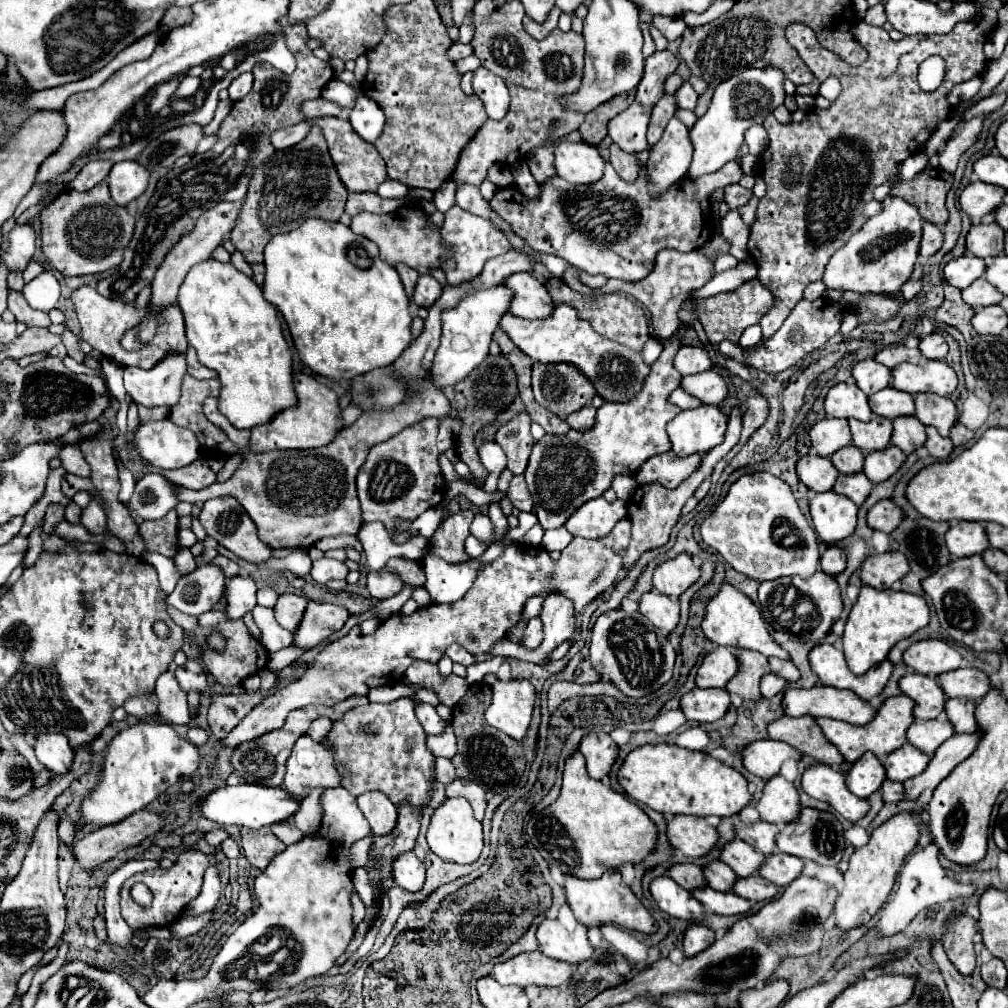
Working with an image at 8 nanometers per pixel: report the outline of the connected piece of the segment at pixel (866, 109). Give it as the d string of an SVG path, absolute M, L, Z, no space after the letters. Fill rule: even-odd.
M985 7L983 13L988 13L988 27L983 22L981 29L979 21L973 19L969 23L959 23L947 37L919 33L901 41L893 41L883 27L861 21L855 25L855 37L869 51L869 57L859 67L847 65L839 55L825 49L811 27L799 23L787 27L787 39L815 77L817 67L827 67L827 75L835 73L843 89L827 109L813 107L807 111L801 123L783 125L777 123L773 115L767 115L763 121L771 139L759 169L767 183L767 193L759 199L747 245L759 269L757 279L775 299L769 313L759 321L763 329L761 343L783 325L793 307L803 299L805 287L823 277L823 269L831 255L863 227L867 221L863 207L873 199L873 189L889 179L897 163L919 151L937 123L951 113L951 107L915 107L919 63L933 55L945 59L947 79L935 91L943 105L947 103L947 93L955 85L983 73L987 65L983 45L994 25L999 23L996 10ZM791 155L801 157L801 175L799 179L791 179L791 185L785 185Z

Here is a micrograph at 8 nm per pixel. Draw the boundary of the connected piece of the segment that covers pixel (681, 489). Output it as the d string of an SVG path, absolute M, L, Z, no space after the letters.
M735 405L731 409L731 415L729 415L729 423L727 423L727 433L725 433L725 439L721 445L713 447L711 451L707 451L703 455L703 461L701 465L697 467L697 471L685 479L677 489L665 489L663 485L659 483L653 483L653 485L639 485L637 491L633 493L631 501L629 501L629 519L633 523L633 537L631 537L631 543L629 543L629 549L627 549L627 555L625 555L625 569L633 567L635 561L639 559L639 555L647 549L653 549L653 547L661 547L669 541L669 535L671 535L671 529L675 527L679 515L681 515L681 507L685 505L685 501L695 493L695 489L701 485L703 479L709 479L711 477L711 471L715 467L717 461L721 461L729 449L739 441L739 433L741 433L741 413L743 413L743 407L741 405Z

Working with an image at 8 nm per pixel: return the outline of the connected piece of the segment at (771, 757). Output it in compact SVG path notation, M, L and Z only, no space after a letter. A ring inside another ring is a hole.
M759 739L743 747L743 765L747 771L761 779L769 779L771 775L779 773L779 767L785 759L799 759L801 753L793 751L791 745L783 741L771 741L771 739Z

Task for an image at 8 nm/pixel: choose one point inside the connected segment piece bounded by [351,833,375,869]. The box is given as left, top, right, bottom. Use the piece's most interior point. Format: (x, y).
(359, 852)

